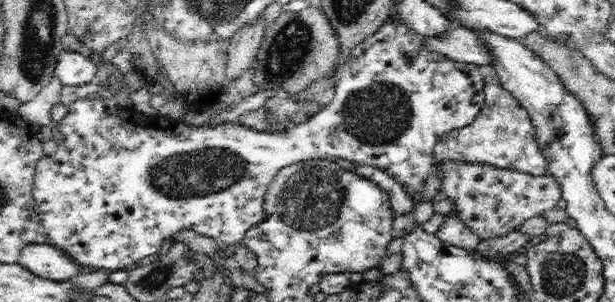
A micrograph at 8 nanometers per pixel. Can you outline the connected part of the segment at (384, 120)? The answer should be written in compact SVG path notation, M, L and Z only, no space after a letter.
M392 16L382 24L381 28L375 32L375 35L365 38L363 42L351 50L347 62L339 70L333 100L323 106L319 112L313 114L308 121L293 125L283 134L278 132L273 132L273 134L257 132L251 128L244 127L239 121L221 123L216 126L193 126L193 124L185 123L183 118L172 119L164 115L156 114L153 116L138 113L133 107L119 105L115 98L107 98L107 96L101 95L98 98L73 101L69 104L69 110L67 110L65 117L56 124L61 134L63 134L63 142L57 144L57 150L53 154L49 154L49 156L43 155L40 159L37 159L33 176L34 209L38 220L41 221L42 229L45 231L48 242L54 247L64 250L65 253L70 254L72 258L84 265L101 269L107 268L107 270L129 270L134 268L139 260L151 256L151 254L157 254L165 240L173 239L175 234L179 234L185 228L210 236L218 241L220 245L235 247L241 244L246 230L249 230L249 227L255 223L261 222L264 217L264 212L262 212L263 202L273 178L284 166L311 159L343 158L353 162L375 165L400 181L405 190L411 192L414 198L419 198L422 184L431 175L431 165L435 161L434 148L437 141L444 134L467 126L474 121L483 106L485 86L480 67L468 62L459 62L457 59L445 55L445 53L433 51L431 46L425 42L425 37L413 31L399 17Z

